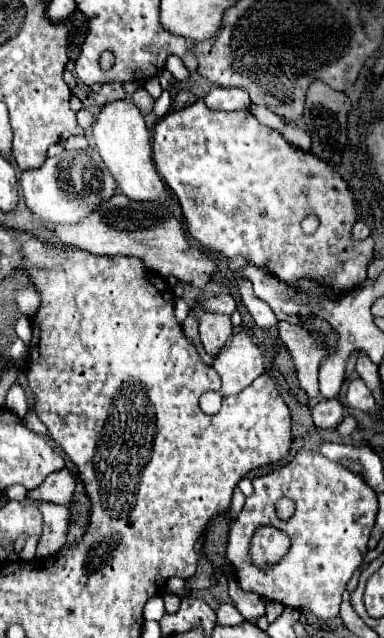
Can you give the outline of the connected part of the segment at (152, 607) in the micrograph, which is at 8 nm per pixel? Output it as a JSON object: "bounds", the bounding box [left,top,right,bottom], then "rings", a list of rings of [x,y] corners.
{"bounds":[143,593,165,621],"rings":[[[157,593],[155,597],[151,597],[151,601],[147,601],[145,609],[143,609],[143,617],[147,621],[159,621],[165,615],[165,603],[163,603],[163,595]]]}

